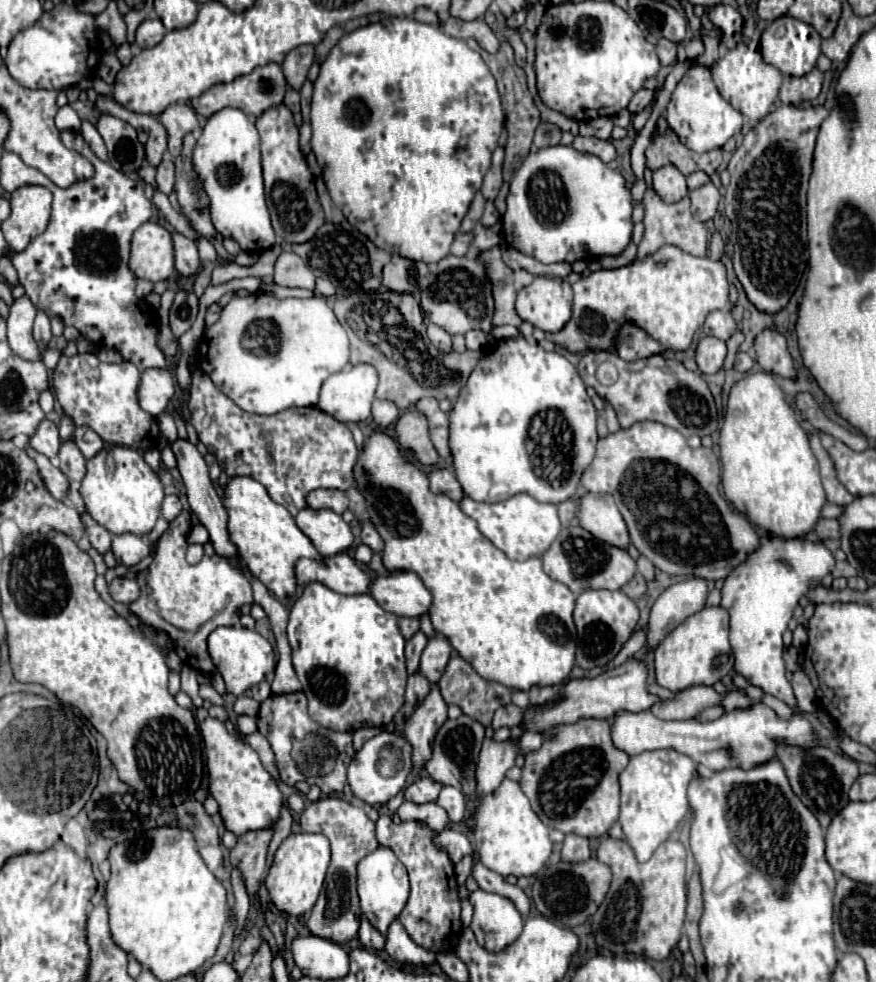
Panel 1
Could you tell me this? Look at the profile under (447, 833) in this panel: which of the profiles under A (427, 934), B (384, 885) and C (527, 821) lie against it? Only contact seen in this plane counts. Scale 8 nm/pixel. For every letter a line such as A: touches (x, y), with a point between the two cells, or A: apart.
A: touches (441, 849)
B: apart
C: touches (472, 843)

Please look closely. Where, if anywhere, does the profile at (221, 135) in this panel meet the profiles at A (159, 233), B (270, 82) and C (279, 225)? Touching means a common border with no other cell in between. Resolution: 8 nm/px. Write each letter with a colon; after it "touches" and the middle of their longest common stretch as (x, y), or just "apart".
A: apart
B: touches (231, 107)
C: touches (263, 180)

